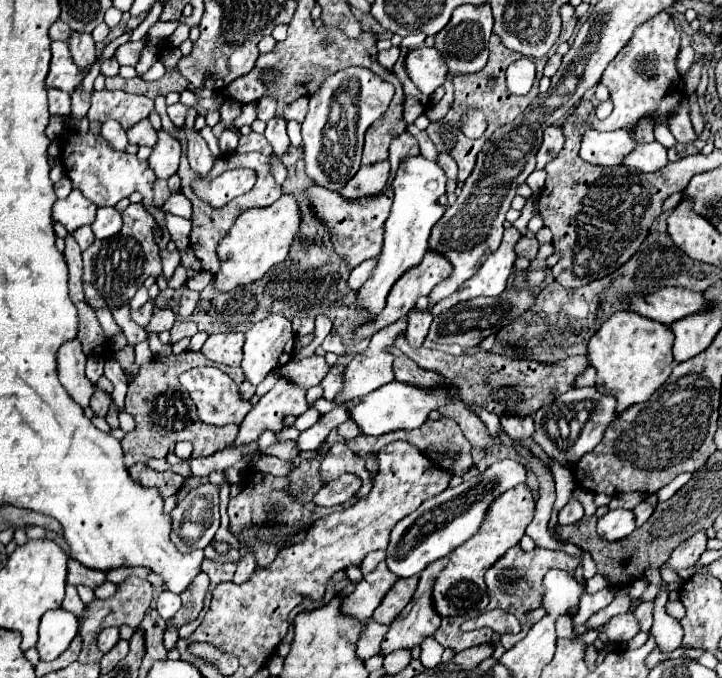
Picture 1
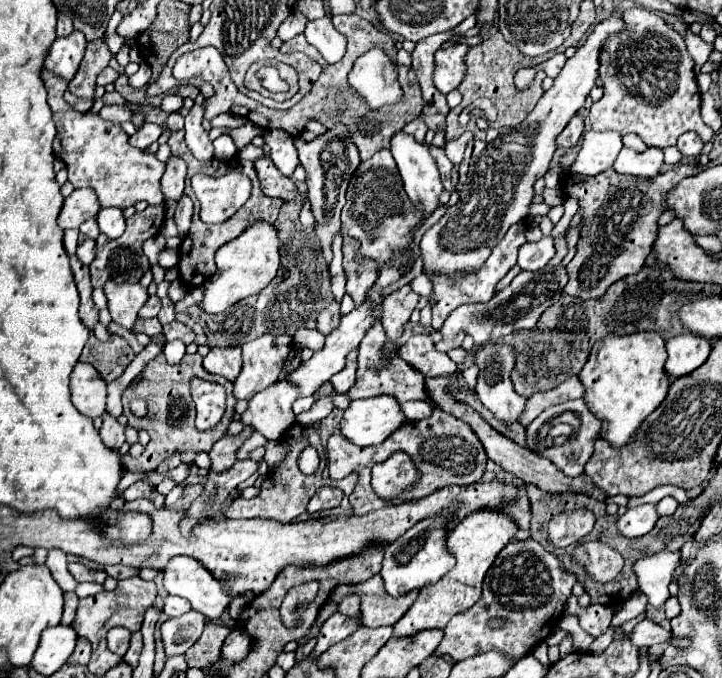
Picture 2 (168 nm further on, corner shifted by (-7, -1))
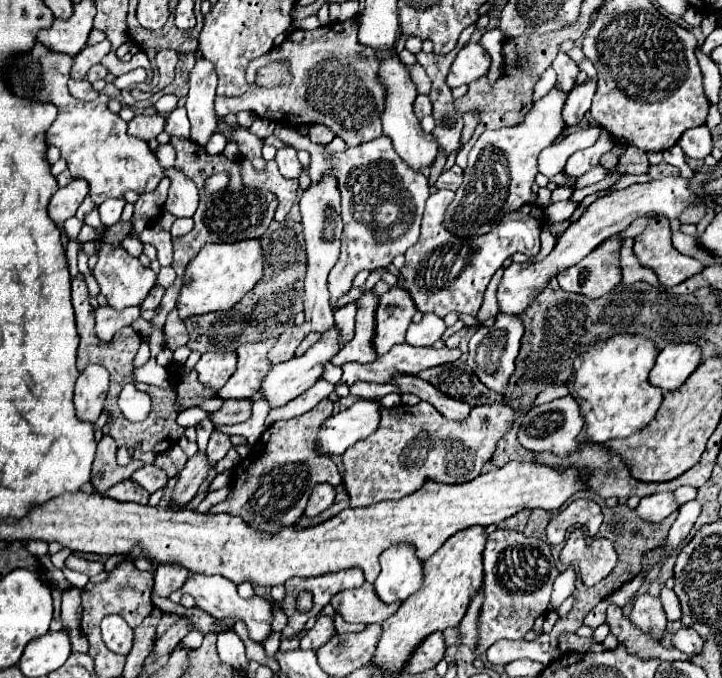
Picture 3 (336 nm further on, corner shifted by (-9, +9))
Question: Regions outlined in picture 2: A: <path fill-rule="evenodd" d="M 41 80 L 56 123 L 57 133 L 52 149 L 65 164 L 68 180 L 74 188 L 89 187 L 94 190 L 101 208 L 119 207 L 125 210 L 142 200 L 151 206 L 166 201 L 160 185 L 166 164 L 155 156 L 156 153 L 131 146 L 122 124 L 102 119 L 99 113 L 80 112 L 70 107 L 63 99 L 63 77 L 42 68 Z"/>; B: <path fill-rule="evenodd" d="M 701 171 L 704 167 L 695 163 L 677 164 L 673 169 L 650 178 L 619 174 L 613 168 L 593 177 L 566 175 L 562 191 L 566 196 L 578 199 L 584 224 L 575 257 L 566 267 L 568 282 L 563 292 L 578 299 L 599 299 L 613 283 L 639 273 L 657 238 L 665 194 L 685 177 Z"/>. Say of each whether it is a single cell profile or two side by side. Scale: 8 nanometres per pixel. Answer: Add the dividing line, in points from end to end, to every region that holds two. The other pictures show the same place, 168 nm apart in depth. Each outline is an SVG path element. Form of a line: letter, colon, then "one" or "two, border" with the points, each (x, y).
A: one
B: one

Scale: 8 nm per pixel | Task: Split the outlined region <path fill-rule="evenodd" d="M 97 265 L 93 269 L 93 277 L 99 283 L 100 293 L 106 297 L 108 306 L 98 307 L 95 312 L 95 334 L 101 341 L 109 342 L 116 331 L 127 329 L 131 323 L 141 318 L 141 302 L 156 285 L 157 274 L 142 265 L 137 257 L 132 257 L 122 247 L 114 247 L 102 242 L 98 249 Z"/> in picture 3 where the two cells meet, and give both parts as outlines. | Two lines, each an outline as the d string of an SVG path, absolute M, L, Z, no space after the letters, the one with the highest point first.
M102 242L97 252L99 260L92 275L97 279L100 293L106 297L108 306L118 310L129 306L140 306L156 285L157 274L151 268L143 266L137 257L132 257L122 247L114 247Z
M99 306L94 310L95 334L101 341L109 342L116 331L129 328L131 323L141 318L141 311L140 306L129 306L121 310Z

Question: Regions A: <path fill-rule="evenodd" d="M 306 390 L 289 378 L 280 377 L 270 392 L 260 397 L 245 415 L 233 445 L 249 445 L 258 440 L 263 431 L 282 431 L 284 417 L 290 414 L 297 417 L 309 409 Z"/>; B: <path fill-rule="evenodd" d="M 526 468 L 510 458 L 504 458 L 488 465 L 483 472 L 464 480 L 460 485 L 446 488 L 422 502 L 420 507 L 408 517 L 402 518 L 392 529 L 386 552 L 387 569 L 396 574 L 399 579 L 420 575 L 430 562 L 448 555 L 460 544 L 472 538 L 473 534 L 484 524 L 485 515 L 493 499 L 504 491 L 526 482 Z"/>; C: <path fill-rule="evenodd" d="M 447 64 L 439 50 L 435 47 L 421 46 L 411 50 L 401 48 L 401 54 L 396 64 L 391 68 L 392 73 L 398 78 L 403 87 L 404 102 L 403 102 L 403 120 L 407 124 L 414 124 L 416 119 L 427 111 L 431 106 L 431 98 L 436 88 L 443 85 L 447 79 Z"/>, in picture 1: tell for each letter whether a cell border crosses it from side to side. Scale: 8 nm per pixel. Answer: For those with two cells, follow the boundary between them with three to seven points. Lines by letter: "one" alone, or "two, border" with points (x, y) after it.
A: one
B: one
C: two, border (409, 50), (403, 59), (406, 75), (421, 91), (428, 95)

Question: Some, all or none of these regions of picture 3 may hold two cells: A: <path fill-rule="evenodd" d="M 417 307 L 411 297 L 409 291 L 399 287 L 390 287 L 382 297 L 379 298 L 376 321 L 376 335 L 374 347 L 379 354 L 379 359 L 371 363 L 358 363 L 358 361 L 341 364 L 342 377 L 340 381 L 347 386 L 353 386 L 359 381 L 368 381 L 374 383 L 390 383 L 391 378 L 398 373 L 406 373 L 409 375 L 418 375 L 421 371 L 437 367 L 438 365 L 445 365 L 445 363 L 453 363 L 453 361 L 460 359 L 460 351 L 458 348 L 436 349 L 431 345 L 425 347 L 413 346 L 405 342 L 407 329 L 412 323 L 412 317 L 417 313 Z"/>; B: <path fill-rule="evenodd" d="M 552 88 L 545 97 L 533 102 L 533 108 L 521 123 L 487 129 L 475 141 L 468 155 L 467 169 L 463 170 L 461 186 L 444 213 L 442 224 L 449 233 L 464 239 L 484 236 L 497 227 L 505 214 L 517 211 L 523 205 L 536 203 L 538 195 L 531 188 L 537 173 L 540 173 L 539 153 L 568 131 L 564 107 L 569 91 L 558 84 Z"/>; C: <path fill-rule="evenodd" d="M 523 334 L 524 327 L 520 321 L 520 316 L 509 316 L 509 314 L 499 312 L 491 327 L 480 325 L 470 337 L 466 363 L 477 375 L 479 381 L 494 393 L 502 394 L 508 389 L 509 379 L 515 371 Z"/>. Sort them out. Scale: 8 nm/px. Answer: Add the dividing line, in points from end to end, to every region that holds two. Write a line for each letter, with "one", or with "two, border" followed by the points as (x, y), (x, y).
A: two, border (404, 342), (397, 342), (388, 351), (379, 356)
B: one
C: one

